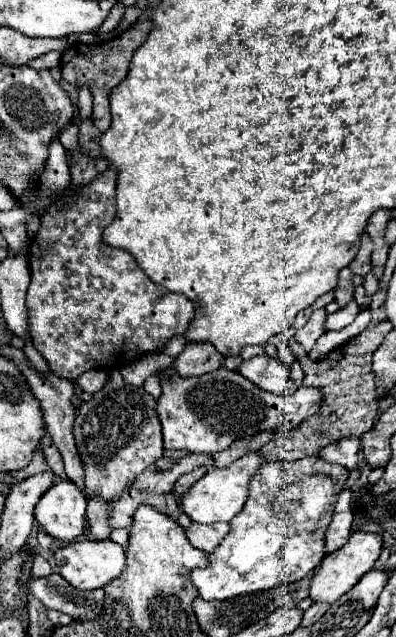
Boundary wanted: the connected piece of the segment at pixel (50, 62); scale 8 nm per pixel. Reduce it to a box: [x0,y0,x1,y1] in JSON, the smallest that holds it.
[28,52,60,70]

